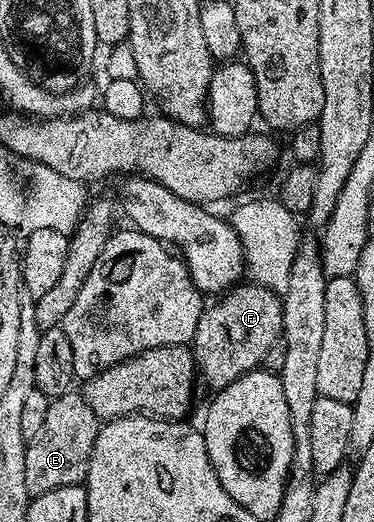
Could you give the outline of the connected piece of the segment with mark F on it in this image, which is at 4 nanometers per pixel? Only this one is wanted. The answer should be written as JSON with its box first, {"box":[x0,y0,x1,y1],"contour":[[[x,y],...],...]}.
{"box":[192,283,282,391],"contour":[[[240,283],[215,301],[218,302],[202,314],[192,352],[201,376],[203,373],[211,390],[217,391],[228,387],[237,377],[259,368],[268,349],[281,338],[282,298],[262,285]]]}

